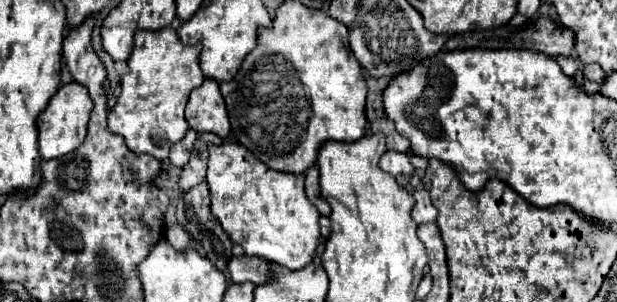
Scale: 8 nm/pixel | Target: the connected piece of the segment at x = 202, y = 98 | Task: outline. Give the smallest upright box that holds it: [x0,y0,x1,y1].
[186,78,230,138]

